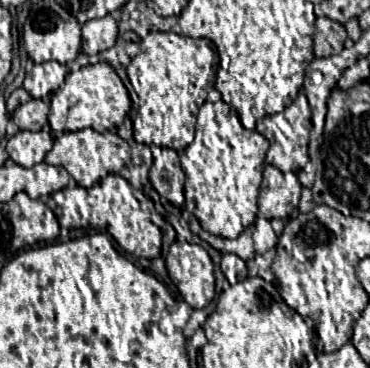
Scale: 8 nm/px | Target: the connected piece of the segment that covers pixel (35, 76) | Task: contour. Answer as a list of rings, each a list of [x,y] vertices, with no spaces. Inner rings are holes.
[[[48,61],[35,65],[27,75],[23,89],[33,97],[33,99],[45,99],[53,91],[64,85],[68,70],[65,65],[56,61]]]

